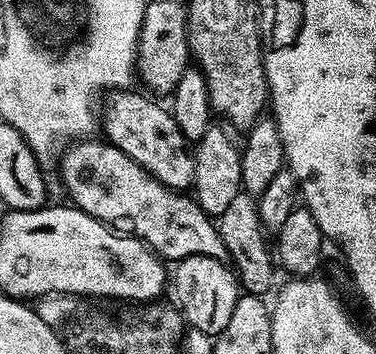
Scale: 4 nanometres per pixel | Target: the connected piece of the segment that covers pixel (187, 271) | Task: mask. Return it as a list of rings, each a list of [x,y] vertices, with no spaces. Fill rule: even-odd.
[[[194,255],[177,262],[175,273],[172,273],[172,293],[176,295],[177,306],[181,311],[185,322],[193,329],[204,331],[210,336],[217,336],[222,333],[224,327],[232,317],[232,310],[240,296],[240,286],[237,274],[223,261],[214,257],[204,255]]]

